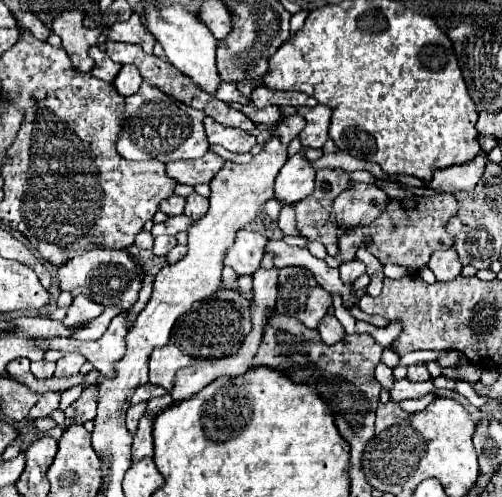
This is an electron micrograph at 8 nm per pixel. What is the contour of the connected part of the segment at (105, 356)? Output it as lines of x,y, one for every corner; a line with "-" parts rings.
126,309
124,313
114,317
110,327
106,329
106,333
96,341
78,341
72,337
56,337
50,343
40,343
40,345
46,345
46,349
76,351
76,353
84,355
86,361
90,361
104,377
114,377
112,375
114,363
118,359
122,359
122,353
126,351
124,337
128,333
128,313
130,313
130,309

